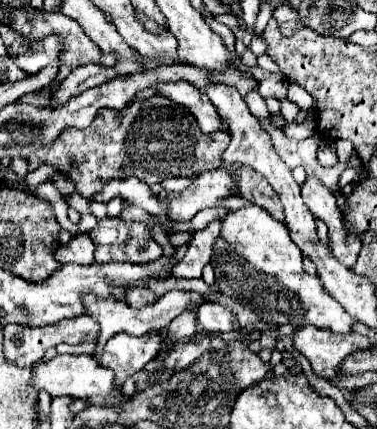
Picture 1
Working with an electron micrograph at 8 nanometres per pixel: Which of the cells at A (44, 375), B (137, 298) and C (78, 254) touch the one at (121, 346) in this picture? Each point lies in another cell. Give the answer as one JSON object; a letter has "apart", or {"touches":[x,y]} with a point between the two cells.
{"A":{"touches":[108,369]},"B":"apart","C":"apart"}

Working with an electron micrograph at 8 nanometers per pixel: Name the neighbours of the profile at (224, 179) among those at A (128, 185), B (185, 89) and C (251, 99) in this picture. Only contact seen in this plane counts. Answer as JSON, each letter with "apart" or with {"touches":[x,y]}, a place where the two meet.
{"A":{"touches":[165,207]},"B":"apart","C":"apart"}

